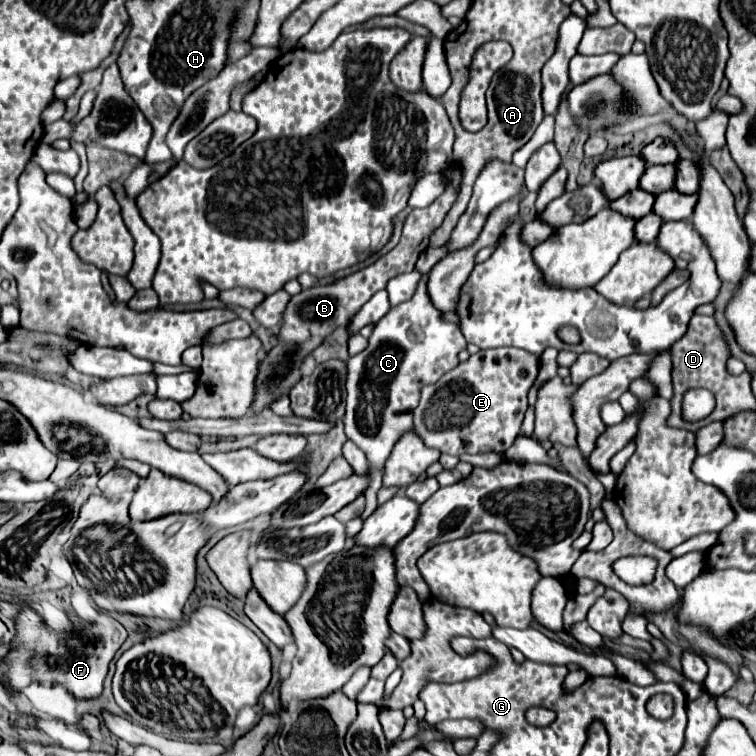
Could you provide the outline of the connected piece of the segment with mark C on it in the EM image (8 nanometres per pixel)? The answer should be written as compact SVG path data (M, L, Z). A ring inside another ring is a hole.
M427 276L419 282L415 296L389 310L369 336L369 346L347 360L347 412L345 434L383 472L393 444L401 432L411 428L413 410L419 404L421 388L437 382L445 372L457 366L457 354L467 348L457 324L441 320L439 310L431 304L425 288Z

